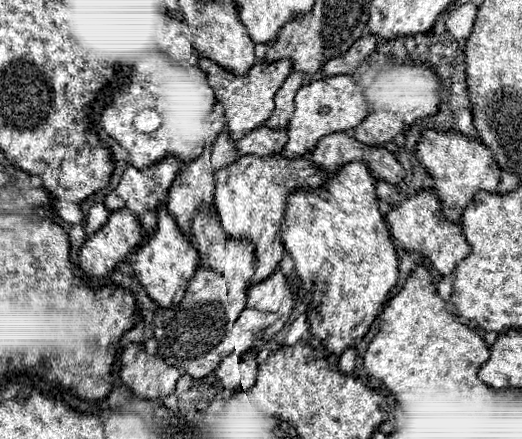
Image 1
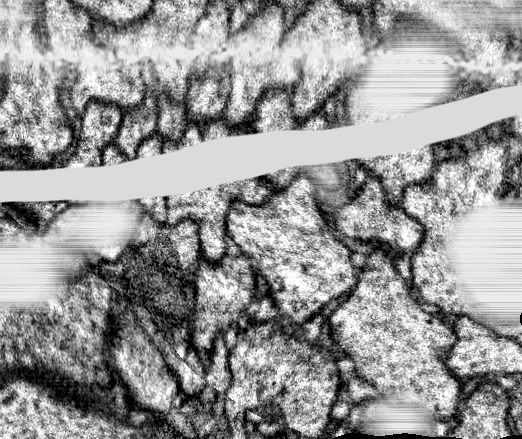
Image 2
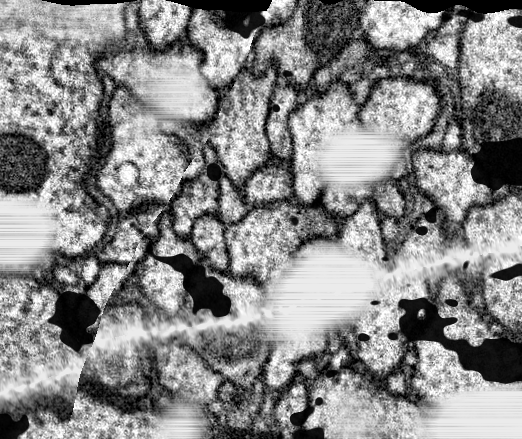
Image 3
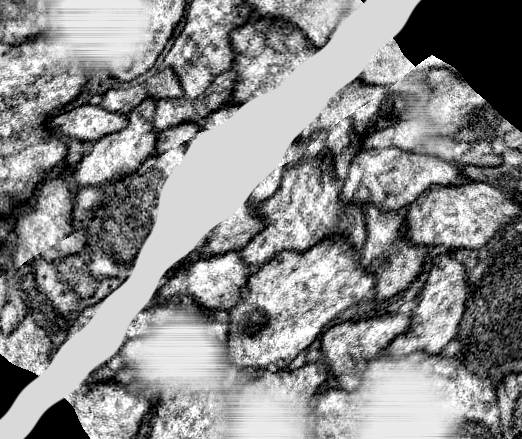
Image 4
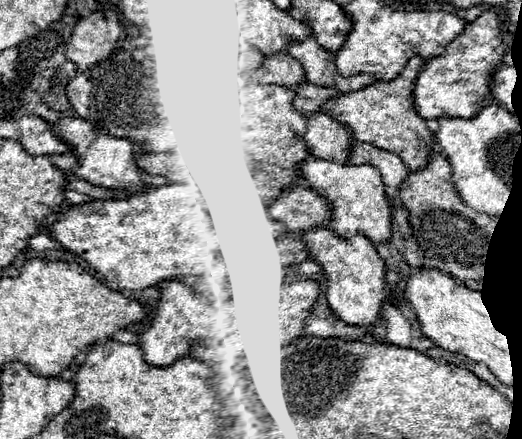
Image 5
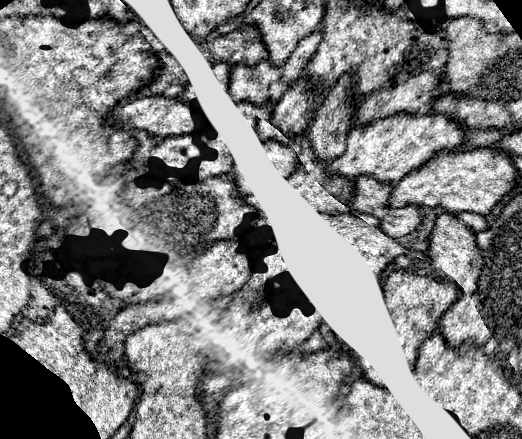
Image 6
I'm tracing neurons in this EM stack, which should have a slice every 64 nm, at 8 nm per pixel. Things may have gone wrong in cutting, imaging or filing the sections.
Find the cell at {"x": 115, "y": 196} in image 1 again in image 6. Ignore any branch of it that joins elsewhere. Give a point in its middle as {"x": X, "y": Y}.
{"x": 240, "y": 47}

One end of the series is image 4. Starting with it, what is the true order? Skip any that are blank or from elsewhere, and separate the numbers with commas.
4, 6, 2, 5, 3, 1

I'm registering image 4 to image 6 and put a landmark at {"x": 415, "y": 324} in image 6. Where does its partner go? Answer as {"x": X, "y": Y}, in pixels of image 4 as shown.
{"x": 349, "y": 359}

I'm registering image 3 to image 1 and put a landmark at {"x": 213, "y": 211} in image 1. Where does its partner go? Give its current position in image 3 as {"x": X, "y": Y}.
{"x": 210, "y": 229}

